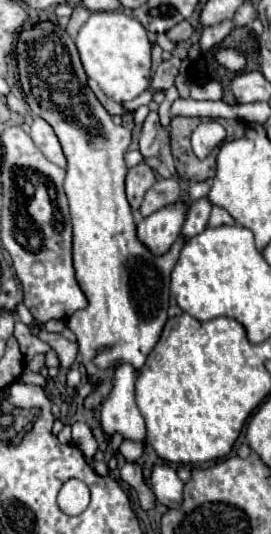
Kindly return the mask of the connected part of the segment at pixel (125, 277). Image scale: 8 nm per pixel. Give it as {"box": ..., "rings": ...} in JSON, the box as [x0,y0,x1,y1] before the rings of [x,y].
{"box":[16,21,184,409],"rings":[[[40,21],[28,29],[22,29],[16,39],[16,61],[18,61],[18,75],[20,85],[26,97],[26,103],[32,109],[32,115],[46,119],[58,135],[58,141],[64,149],[68,159],[64,191],[70,201],[70,215],[72,215],[72,255],[73,266],[76,269],[76,279],[80,289],[88,299],[88,307],[76,311],[68,319],[68,327],[76,333],[82,363],[86,365],[88,379],[100,379],[102,385],[94,389],[84,399],[84,409],[96,409],[104,395],[110,389],[104,389],[104,373],[110,373],[120,363],[130,363],[134,369],[142,369],[148,353],[160,339],[160,331],[168,319],[168,299],[170,299],[170,273],[184,247],[184,237],[180,235],[176,243],[170,247],[170,255],[154,257],[136,237],[136,225],[132,217],[132,209],[124,195],[124,177],[126,177],[126,163],[124,153],[130,145],[130,131],[124,127],[116,127],[108,111],[100,107],[100,101],[90,91],[86,83],[86,73],[82,69],[76,45],[66,29],[52,21]]]}

